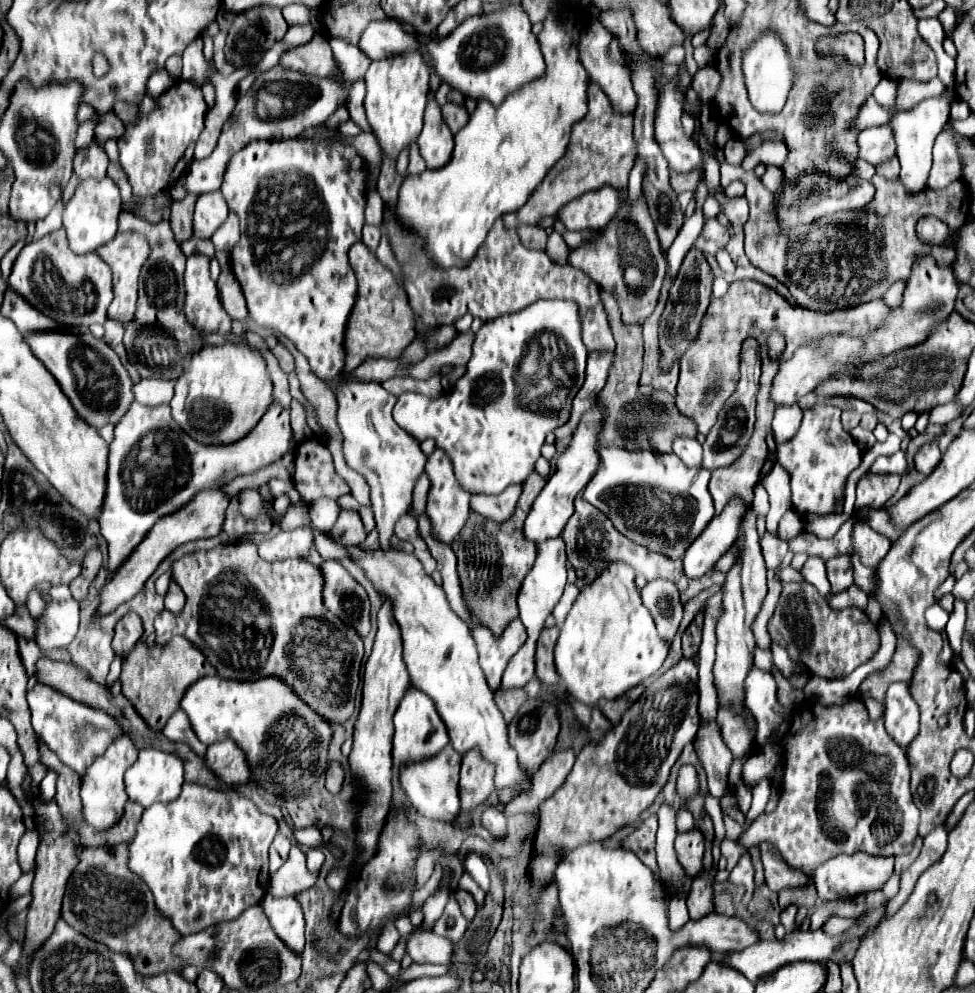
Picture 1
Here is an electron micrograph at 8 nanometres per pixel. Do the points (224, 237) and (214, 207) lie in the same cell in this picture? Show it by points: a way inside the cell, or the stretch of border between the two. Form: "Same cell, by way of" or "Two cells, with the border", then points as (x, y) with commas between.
Two cells, with the border (210, 239), (214, 235), (214, 232), (216, 232), (216, 230), (226, 221), (226, 218), (229, 216), (229, 211)

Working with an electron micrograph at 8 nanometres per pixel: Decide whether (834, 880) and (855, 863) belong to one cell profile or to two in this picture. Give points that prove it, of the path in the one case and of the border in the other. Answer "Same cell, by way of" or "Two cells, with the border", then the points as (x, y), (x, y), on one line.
Same cell, by way of (834, 878)

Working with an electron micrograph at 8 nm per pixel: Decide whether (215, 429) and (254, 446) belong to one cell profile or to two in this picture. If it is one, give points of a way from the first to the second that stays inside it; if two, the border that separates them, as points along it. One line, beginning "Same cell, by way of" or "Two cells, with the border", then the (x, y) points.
Two cells, with the border (169, 404), (172, 416), (178, 423), (178, 426), (190, 438), (193, 438), (197, 443), (203, 444), (205, 447), (227, 447), (239, 443), (258, 424)

